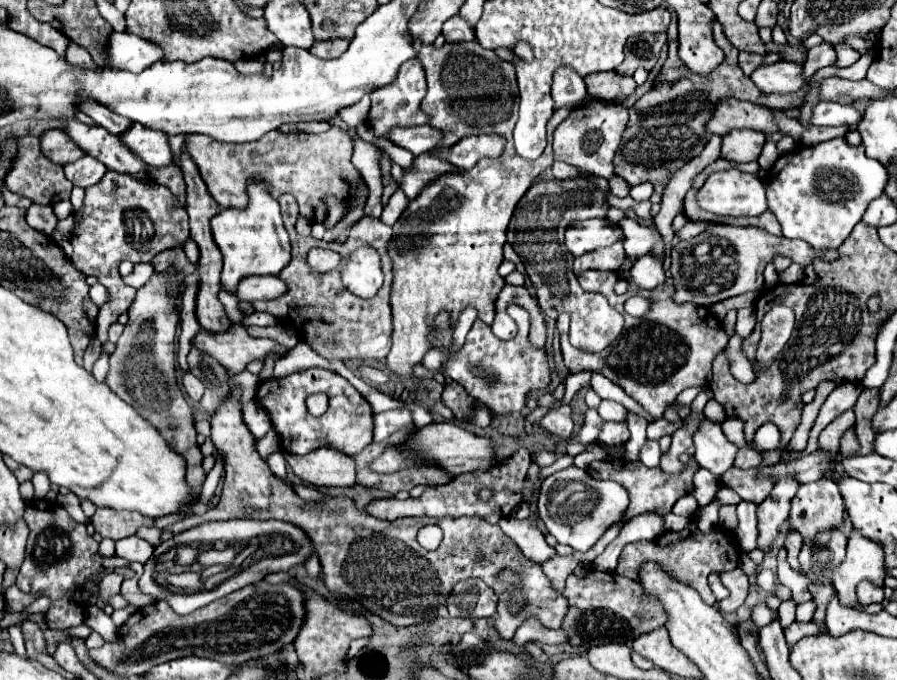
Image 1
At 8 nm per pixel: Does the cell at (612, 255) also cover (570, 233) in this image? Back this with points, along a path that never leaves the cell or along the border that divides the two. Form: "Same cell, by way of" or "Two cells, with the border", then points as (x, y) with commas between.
Two cells, with the border (574, 258), (588, 254), (593, 250), (597, 250), (597, 248), (610, 246), (614, 244), (614, 241), (623, 238)

